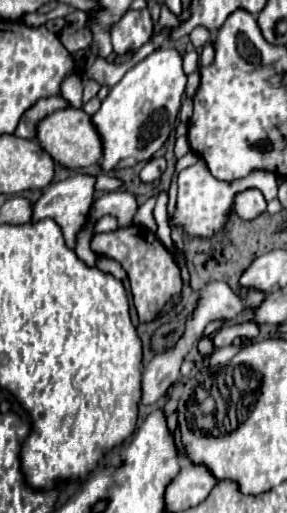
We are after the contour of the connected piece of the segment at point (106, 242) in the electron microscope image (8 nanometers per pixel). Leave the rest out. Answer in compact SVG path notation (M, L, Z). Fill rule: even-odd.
M132 224L132 226L118 228L114 232L96 234L92 238L92 248L96 254L118 260L124 266L124 270L128 272L134 306L136 306L140 324L152 322L158 316L158 312L170 302L170 298L180 294L180 290L182 290L182 278L180 278L180 270L178 270L174 256L162 246L162 242L156 238L156 234L144 226Z

